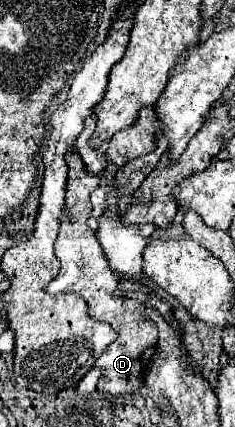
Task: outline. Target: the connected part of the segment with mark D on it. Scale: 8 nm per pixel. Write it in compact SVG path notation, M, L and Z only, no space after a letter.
M70 151L66 157L68 163L68 183L66 183L66 205L64 205L64 217L60 223L60 233L56 237L56 257L60 261L60 273L54 281L46 285L46 291L52 293L76 293L88 303L90 317L108 323L118 333L118 339L104 349L104 353L96 359L94 367L102 371L98 379L98 391L122 397L122 395L134 395L144 387L144 373L150 365L152 355L156 353L156 341L158 341L158 327L142 317L142 303L140 301L126 301L116 287L118 279L112 275L112 269L108 267L108 261L104 261L104 251L100 251L100 243L96 243L94 231L88 227L90 217L90 193L98 187L100 177L88 175L80 155L76 151Z

